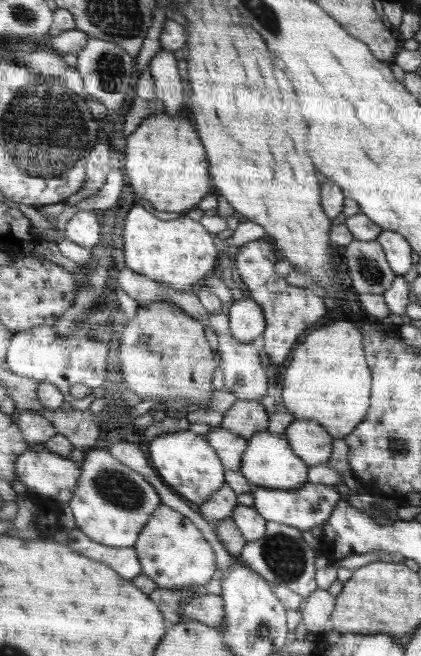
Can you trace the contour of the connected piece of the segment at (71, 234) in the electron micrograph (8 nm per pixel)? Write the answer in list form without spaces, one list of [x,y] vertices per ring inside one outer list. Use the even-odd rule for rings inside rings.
[[[80,210],[67,226],[67,237],[74,242],[87,246],[97,247],[102,241],[102,216],[95,210]]]

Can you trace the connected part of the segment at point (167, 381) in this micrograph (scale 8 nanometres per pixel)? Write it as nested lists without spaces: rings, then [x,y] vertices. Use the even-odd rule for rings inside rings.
[[[160,300],[139,306],[136,317],[128,320],[124,325],[124,331],[118,335],[120,343],[115,345],[114,353],[121,361],[121,372],[127,389],[133,391],[142,400],[150,401],[152,399],[155,402],[171,402],[176,398],[185,398],[190,399],[195,407],[211,410],[210,405],[200,405],[216,395],[214,376],[219,370],[216,367],[217,351],[208,342],[206,325],[201,319],[188,314],[174,301]]]

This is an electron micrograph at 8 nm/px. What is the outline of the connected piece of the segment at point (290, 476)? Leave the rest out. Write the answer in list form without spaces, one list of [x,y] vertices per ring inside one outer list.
[[[265,431],[248,439],[238,472],[254,487],[261,486],[288,491],[306,485],[309,465],[292,449],[289,441],[283,435]]]

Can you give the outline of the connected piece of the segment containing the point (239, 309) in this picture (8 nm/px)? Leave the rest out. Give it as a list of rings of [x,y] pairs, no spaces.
[[[242,297],[234,301],[227,317],[230,332],[240,342],[250,342],[265,332],[265,313],[252,297]]]

